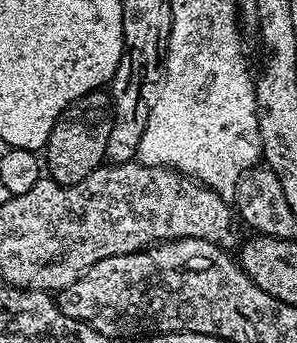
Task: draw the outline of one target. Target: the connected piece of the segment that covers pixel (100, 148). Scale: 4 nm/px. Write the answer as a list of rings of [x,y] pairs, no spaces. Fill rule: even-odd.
[[[100,89],[82,95],[73,101],[57,117],[53,129],[47,138],[45,148],[45,171],[51,180],[68,187],[77,185],[77,181],[85,181],[89,173],[104,166],[107,154],[105,145],[109,145],[111,132],[111,97],[106,90]]]

